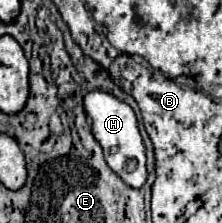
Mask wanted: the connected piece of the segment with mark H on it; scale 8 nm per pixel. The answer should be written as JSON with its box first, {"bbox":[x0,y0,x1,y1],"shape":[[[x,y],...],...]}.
{"bbox":[85,90,147,190],"shape":[[[93,90],[85,96],[85,112],[93,118],[93,136],[101,144],[105,152],[105,160],[109,168],[131,188],[139,190],[147,182],[147,156],[145,156],[145,144],[137,128],[135,112],[129,104],[117,100],[109,92]]]}

